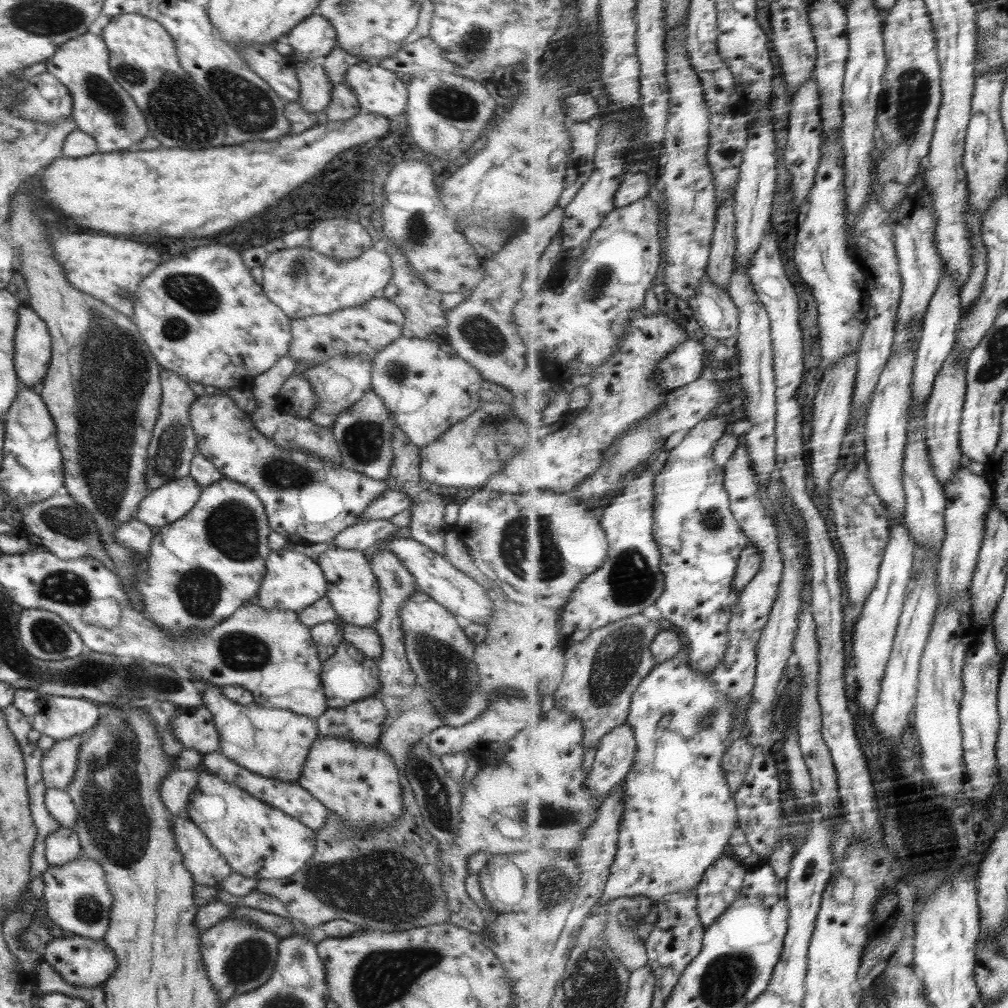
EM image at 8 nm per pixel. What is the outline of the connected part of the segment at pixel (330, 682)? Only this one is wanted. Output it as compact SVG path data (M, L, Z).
M341 642L337 651L328 659L321 661L323 693L326 702L333 709L344 708L353 701L374 697L382 686L376 659L364 656L355 646Z

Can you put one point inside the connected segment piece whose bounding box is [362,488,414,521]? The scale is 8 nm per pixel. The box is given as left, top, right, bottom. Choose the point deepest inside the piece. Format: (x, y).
(394, 501)

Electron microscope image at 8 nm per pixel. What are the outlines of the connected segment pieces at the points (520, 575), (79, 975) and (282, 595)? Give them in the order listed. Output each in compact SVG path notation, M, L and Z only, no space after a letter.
M479 488L460 504L459 517L452 530L468 547L474 564L504 590L509 600L519 604L554 600L558 610L565 610L576 588L609 559L610 540L602 519L603 515L598 516L596 510L582 508L570 493L542 491L514 495Z
M64 935L46 944L42 951L42 961L45 961L56 970L62 979L74 987L94 988L103 985L110 976L118 969L118 960L114 952L104 944L104 941L92 940L82 935Z
M283 546L269 552L265 565L267 569L261 580L261 587L252 600L254 605L266 610L299 612L326 596L326 577L317 561L308 558L305 554Z

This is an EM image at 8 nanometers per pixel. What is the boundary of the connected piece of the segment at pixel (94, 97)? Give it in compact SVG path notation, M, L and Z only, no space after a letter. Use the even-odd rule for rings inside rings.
M85 32L78 35L58 48L46 63L46 70L53 74L64 86L68 87L73 98L72 119L76 129L90 135L97 144L97 152L134 151L138 144L147 136L148 126L135 100L118 84L109 67L109 51L100 35Z

